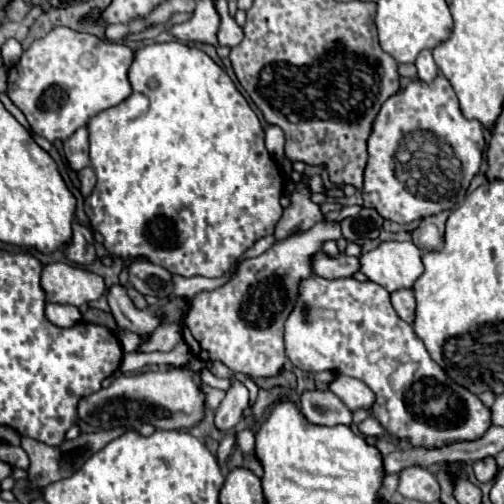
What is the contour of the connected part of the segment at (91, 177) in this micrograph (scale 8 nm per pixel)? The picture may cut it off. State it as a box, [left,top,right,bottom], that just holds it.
[79,168,95,198]

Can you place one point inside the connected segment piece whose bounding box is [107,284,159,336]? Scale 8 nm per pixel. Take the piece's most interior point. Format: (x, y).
(128, 317)

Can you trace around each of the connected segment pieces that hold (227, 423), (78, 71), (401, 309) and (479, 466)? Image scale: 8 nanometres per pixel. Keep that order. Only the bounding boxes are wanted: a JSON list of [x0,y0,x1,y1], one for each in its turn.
[[215,380,249,430],[7,28,133,140],[391,288,415,322],[473,456,497,482]]

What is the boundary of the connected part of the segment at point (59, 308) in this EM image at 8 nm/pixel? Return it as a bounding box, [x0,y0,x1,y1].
[45,304,81,328]

